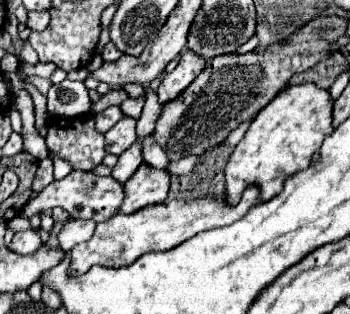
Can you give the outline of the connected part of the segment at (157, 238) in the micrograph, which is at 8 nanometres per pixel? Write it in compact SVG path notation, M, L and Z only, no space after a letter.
M250 186L244 190L242 200L238 206L228 206L224 198L214 198L214 196L206 196L206 198L198 198L198 200L172 200L166 204L156 204L156 206L146 206L140 212L134 214L116 214L112 216L112 220L100 222L94 230L94 236L72 248L70 258L70 276L80 276L86 274L92 266L105 266L110 268L122 268L128 266L138 260L142 254L146 252L164 252L164 250L172 250L174 246L186 242L188 238L196 236L198 232L204 230L212 230L212 228L220 228L220 226L228 226L234 224L236 220L240 220L254 204L256 204L256 194L258 188Z

